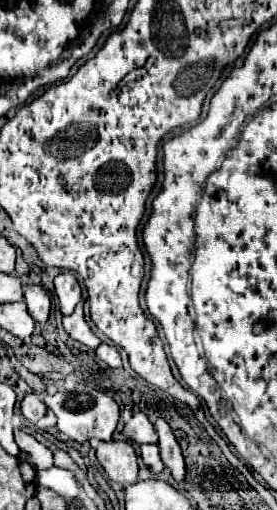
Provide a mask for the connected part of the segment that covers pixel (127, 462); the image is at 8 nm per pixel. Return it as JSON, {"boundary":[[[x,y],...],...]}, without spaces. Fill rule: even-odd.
{"boundary":[[[112,440],[112,442],[100,442],[96,448],[96,458],[106,470],[108,478],[114,482],[120,482],[124,486],[134,484],[138,480],[138,464],[136,464],[136,452],[132,444]]]}

